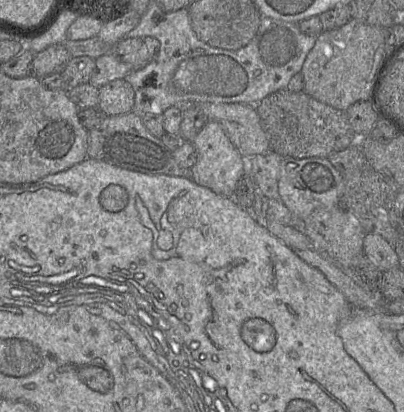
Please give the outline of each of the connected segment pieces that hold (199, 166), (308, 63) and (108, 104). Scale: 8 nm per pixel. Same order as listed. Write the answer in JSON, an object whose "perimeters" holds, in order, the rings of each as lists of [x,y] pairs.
{"perimeters":[[[[207,121],[193,141],[197,161],[191,168],[191,179],[214,193],[233,198],[238,181],[244,175],[244,157],[232,144],[221,125],[216,121]]],[[[351,19],[342,27],[322,31],[308,53],[301,70],[303,91],[340,111],[352,104],[369,101],[384,59],[386,30]]],[[[125,79],[113,80],[98,90],[98,109],[106,116],[127,114],[133,111],[135,93],[131,84]]]]}

